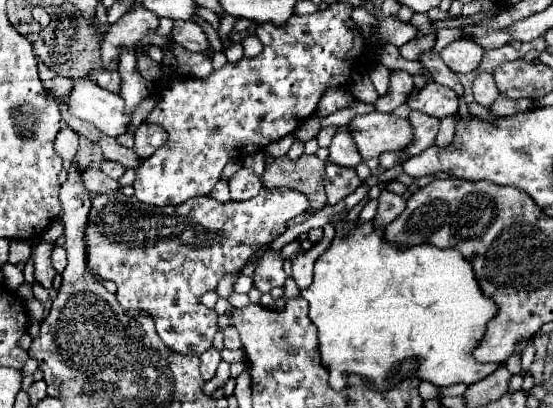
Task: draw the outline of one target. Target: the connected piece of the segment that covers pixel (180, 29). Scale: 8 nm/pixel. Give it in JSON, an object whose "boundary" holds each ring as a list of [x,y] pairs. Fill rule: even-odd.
{"boundary":[[[175,21],[171,35],[173,35],[175,43],[179,43],[181,47],[185,47],[189,51],[207,51],[209,49],[209,41],[207,41],[201,25],[195,21]]]}

